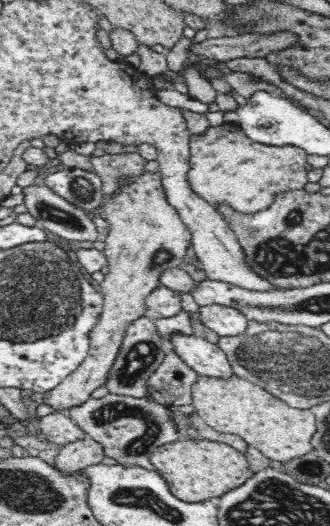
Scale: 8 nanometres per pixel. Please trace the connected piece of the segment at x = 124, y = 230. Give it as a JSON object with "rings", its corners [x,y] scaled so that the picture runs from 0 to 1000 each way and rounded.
{"rings":[[[436,325],[421,335],[361,338],[364,352],[352,371],[315,382],[303,403],[321,411],[318,418],[333,426],[333,441],[318,454],[312,483],[327,494],[327,519],[300,538],[312,561],[312,589],[297,601],[291,618],[270,633],[270,669],[255,686],[218,705],[200,721],[182,724],[164,740],[152,740],[130,751],[139,770],[170,783],[197,783],[200,778],[236,774],[267,762],[282,743],[318,732],[327,724],[327,709],[345,694],[364,667],[385,622],[409,608],[445,597],[442,570],[448,561],[485,546],[485,519],[521,508],[539,508],[555,500],[564,477],[579,464],[579,445],[570,432],[552,422],[539,403],[509,386],[497,357],[491,356],[482,327],[458,329]]]}

